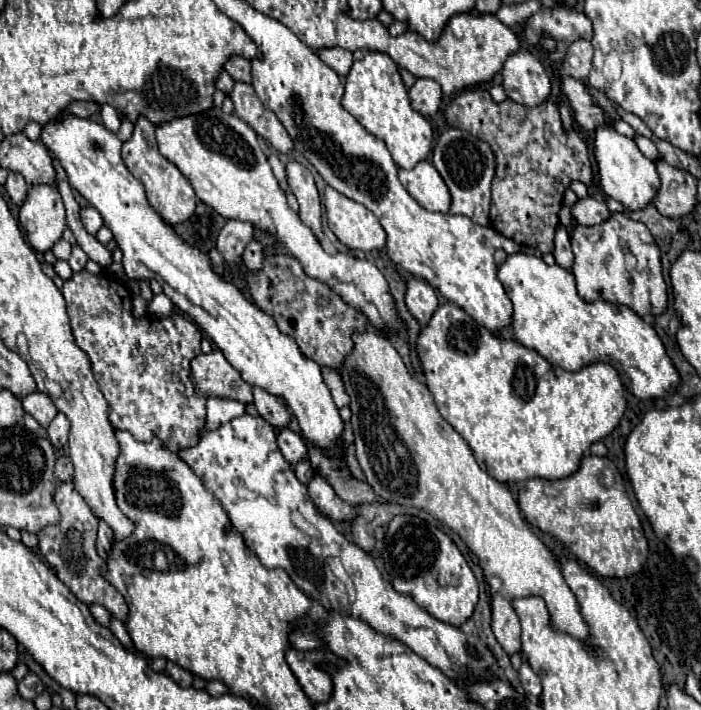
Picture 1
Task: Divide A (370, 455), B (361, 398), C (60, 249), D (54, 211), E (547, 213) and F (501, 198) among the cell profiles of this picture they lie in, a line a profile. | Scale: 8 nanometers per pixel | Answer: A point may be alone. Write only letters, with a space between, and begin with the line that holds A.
A B
C
D
E F

